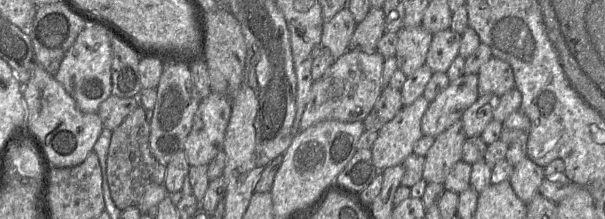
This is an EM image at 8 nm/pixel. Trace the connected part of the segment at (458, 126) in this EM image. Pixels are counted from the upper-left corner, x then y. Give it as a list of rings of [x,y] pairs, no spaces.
[[[462,120],[435,137],[425,155],[423,179],[427,183],[443,184],[457,162],[462,160],[463,145],[467,136]]]

